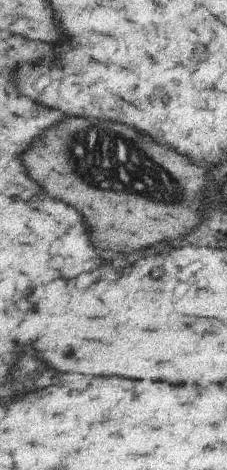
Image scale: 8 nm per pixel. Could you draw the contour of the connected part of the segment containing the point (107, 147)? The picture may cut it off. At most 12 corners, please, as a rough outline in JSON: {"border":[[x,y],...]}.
{"border":[[67,118],[21,154],[133,252],[191,232],[207,170],[119,122]]}

